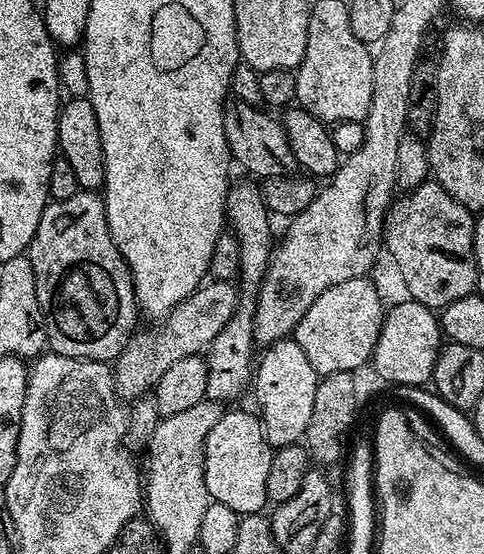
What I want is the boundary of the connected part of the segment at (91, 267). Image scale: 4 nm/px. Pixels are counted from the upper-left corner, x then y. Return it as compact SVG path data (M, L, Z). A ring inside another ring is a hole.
M80 190L74 193L74 197L49 202L26 254L30 265L34 265L38 305L44 314L42 325L48 334L47 346L55 354L75 359L92 359L95 363L116 360L137 326L138 308L132 274L110 237L110 225L106 225L103 198L99 194Z

